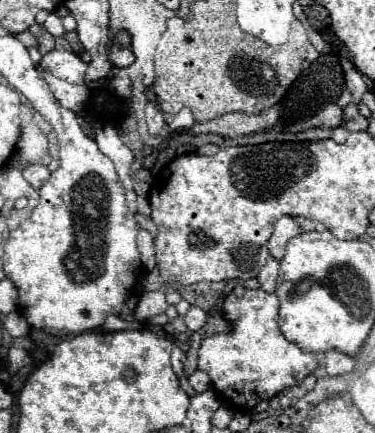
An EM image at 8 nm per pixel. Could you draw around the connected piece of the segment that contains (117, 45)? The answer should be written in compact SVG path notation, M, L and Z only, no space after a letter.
M118 32L116 38L112 40L110 60L112 60L112 64L116 64L120 68L130 66L134 62L134 54L130 50L130 36L126 32Z

